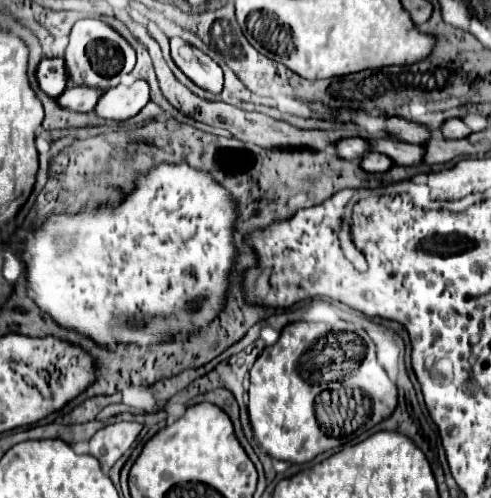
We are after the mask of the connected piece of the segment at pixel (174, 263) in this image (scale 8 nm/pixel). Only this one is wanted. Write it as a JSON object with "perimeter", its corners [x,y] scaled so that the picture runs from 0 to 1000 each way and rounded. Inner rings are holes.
{"perimeter":[[[332,327],[324,335],[308,337],[299,349],[277,349],[275,378],[271,388],[259,396],[259,404],[242,416],[222,420],[218,412],[202,412],[198,424],[177,420],[161,432],[108,432],[100,436],[100,444],[67,464],[59,472],[59,488],[55,488],[55,504],[63,512],[63,524],[55,528],[55,560],[59,560],[59,580],[63,592],[71,600],[71,608],[96,624],[116,649],[132,653],[132,657],[149,657],[161,669],[185,677],[189,685],[198,685],[202,693],[218,693],[230,697],[234,689],[283,689],[283,693],[308,693],[308,689],[328,689],[348,681],[360,665],[389,665],[401,661],[418,649],[426,649],[434,637],[446,633],[454,608],[458,608],[458,584],[466,576],[462,568],[462,548],[470,540],[475,528],[475,512],[479,512],[479,496],[475,496],[475,452],[483,440],[483,408],[479,400],[434,363],[434,355],[418,343],[401,343],[393,335],[385,335],[381,327],[360,327],[360,331],[344,331]]]}

